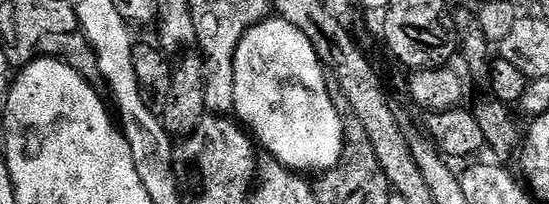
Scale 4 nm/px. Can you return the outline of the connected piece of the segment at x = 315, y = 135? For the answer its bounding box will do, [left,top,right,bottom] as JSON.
[233,16,344,172]

